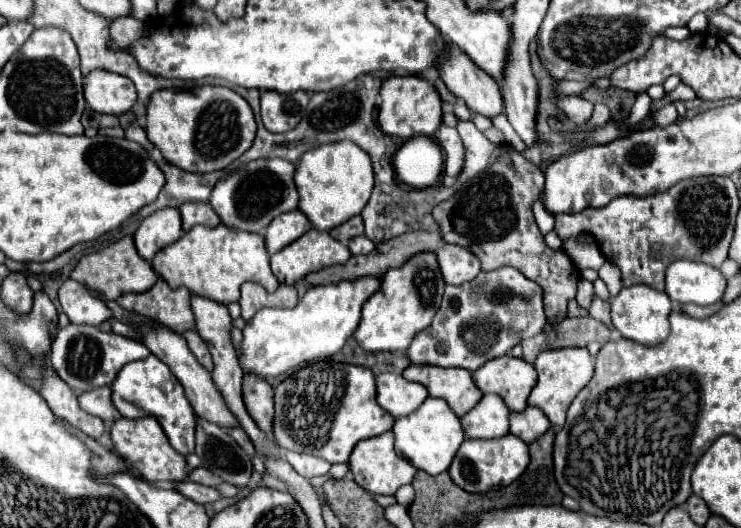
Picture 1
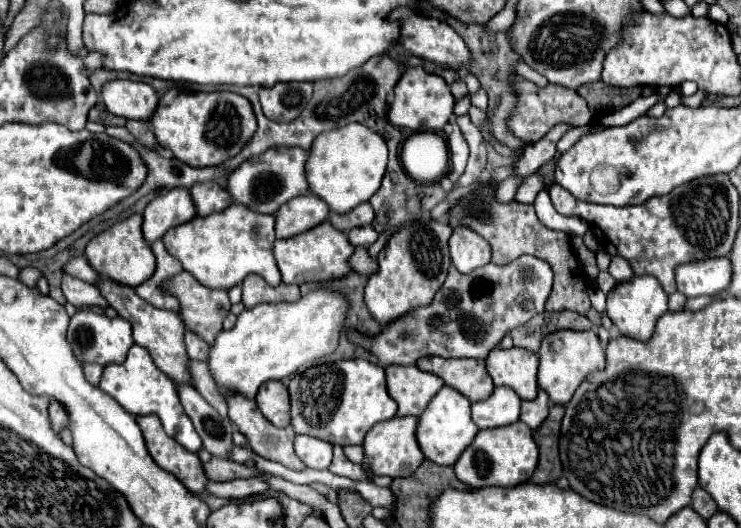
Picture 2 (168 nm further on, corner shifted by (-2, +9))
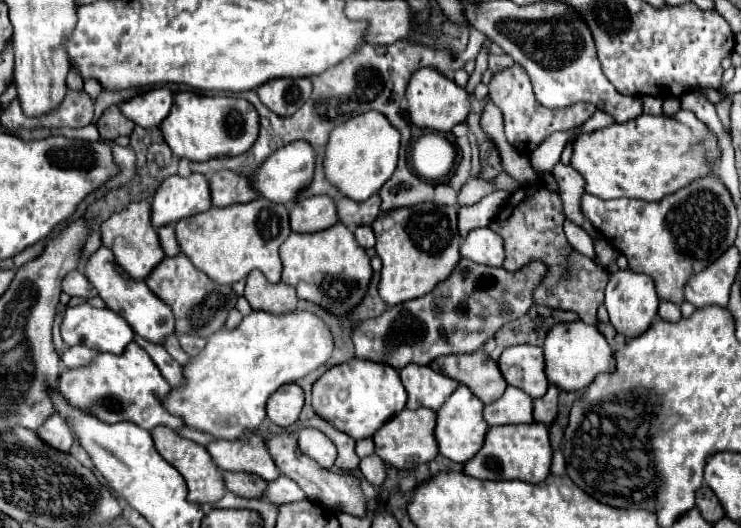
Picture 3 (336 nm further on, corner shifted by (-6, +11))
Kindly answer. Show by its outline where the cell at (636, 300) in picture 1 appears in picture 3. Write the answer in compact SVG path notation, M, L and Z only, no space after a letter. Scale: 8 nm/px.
M630 269L628 271L616 271L616 273L610 275L610 281L606 285L606 301L604 301L604 305L608 309L610 323L626 339L642 335L652 325L652 321L658 315L658 303L660 303L660 297L658 297L650 277L634 273Z

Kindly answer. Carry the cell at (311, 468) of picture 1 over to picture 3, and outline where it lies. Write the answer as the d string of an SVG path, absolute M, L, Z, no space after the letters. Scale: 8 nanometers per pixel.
M304 427L298 437L298 445L302 453L312 457L320 467L330 469L336 459L336 445L320 431L314 427Z

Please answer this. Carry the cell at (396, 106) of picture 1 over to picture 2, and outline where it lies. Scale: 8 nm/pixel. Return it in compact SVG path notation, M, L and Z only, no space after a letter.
M408 67L394 89L394 103L390 105L388 119L396 127L406 127L412 131L438 131L454 115L456 99L450 93L446 81L434 73L426 73L422 67Z

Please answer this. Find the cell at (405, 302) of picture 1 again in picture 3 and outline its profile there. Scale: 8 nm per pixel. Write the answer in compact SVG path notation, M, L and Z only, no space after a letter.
M436 203L422 205L388 211L372 223L376 235L374 249L382 259L378 293L386 305L398 305L406 299L424 297L434 289L434 285L438 285L438 281L450 277L452 269L460 261L456 207L438 207Z

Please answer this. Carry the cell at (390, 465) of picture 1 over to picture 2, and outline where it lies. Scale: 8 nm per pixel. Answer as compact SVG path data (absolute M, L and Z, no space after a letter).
M394 417L390 421L382 421L374 425L366 433L364 453L366 453L366 461L370 463L370 469L376 475L402 477L416 471L416 467L424 461L424 453L420 451L416 441L416 425L418 425L418 417Z

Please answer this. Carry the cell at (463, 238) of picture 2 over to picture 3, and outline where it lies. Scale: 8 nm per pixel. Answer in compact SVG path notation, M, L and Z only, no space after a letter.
M472 229L460 245L460 255L464 259L472 259L474 263L500 267L504 261L504 247L502 237L496 235L492 229Z

